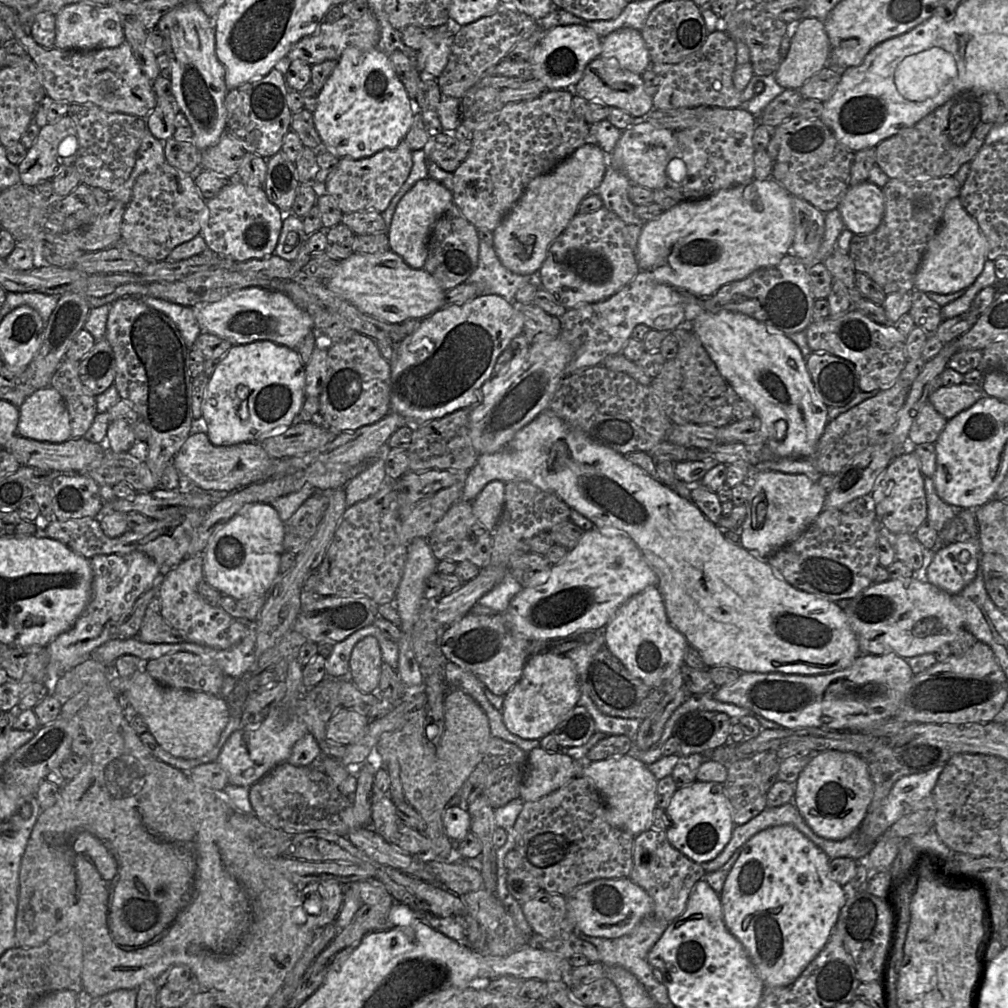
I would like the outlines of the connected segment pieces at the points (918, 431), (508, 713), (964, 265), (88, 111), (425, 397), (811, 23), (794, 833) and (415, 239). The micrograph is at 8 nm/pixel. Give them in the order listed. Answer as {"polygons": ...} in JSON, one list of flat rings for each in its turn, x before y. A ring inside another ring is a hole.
{"polygons":[[[927,401,911,426,909,440,914,445,926,442,935,443,947,424,947,421,948,420]],[[550,651,535,653,526,662,519,681,504,695,503,722,512,734,523,739,539,740,555,729,578,700,578,675,573,661]],[[959,197,951,199,944,210,939,229,927,245,915,277,915,289,925,293,950,294,967,289,980,275,987,260,988,244,976,220,965,210]],[[91,103,70,104,67,116,74,122,77,133,78,149,74,167,80,183,107,193,119,188,135,165,137,151,146,130,145,120,130,114,107,112]],[[494,294,479,295,463,304,446,305,428,317,421,319,418,328,399,343,395,362,389,362,391,364,390,413,401,415,405,419,407,426,419,427,431,420,442,418,456,410,473,407,478,403,481,386,492,377,492,371,498,357,509,347,513,338,522,335,523,325,523,315,514,303]],[[801,19,788,54,774,73,777,83,785,89,798,90,830,62,830,42,824,21]],[[779,825,751,837,725,881,720,894,729,931,738,936,738,946,757,971,765,988,793,983,826,945,846,902,843,887,831,876,828,856,798,829]],[[430,177,417,181,397,204,392,222,387,229,389,249,398,254,410,267,423,268,427,258,430,231,437,219,452,204,452,192,438,181]]]}

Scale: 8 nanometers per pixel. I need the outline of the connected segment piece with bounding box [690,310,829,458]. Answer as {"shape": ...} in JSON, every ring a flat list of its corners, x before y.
{"shape":[[702,310,690,321,690,328,697,334,719,372,737,395,753,405,763,426,766,445,777,458,812,456,829,422,829,407,817,392,799,347,785,333,738,312,711,313]]}

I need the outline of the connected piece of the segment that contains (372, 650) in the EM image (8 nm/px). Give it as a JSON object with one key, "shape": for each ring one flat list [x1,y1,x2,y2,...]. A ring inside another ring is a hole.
{"shape":[[374,636,365,637,356,643,351,652,349,679,360,691,376,693,383,662,377,639]]}

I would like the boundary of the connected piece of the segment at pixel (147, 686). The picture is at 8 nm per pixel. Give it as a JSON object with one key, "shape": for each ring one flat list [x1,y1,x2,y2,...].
{"shape":[[146,671,137,672,128,681,124,681,122,693,135,708,137,715,142,716,147,724,148,732,153,735,157,743,177,758,197,759,207,754,217,744,229,721,229,706,221,696,169,687,157,682]]}

